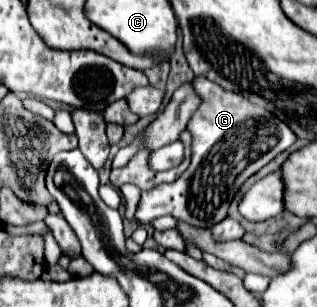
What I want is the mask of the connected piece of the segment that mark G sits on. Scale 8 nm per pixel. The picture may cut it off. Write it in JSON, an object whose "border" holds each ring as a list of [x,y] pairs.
{"border":[[[201,76],[193,80],[193,86],[195,92],[201,94],[201,106],[187,124],[193,138],[191,164],[175,182],[159,184],[141,194],[135,212],[141,224],[171,214],[191,226],[211,228],[227,216],[227,208],[241,184],[297,140],[285,122],[277,120],[269,110],[251,104],[245,96],[229,92]]]}

